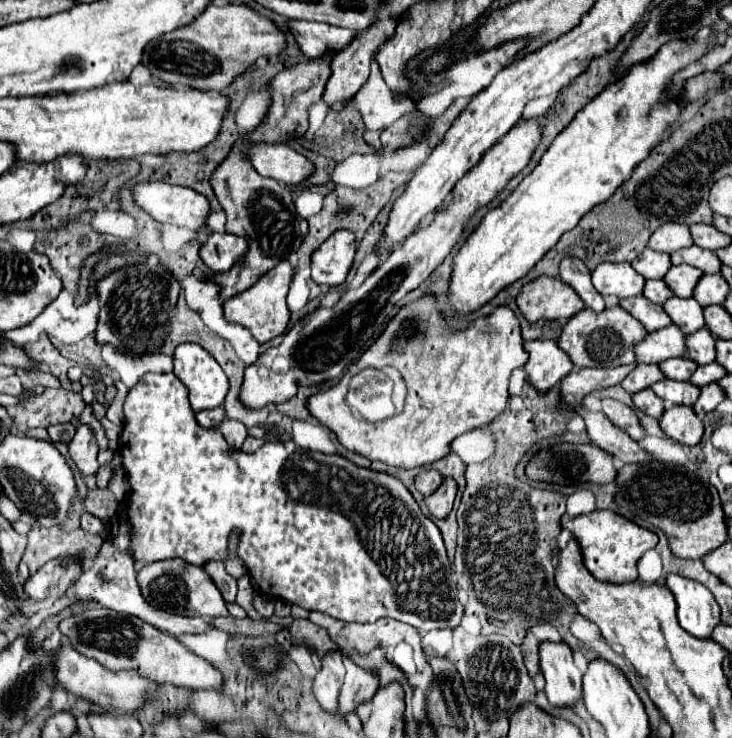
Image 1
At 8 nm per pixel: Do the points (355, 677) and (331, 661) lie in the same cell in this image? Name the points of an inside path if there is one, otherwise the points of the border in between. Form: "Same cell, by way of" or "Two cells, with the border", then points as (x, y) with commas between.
Two cells, with the border (339, 714), (339, 709), (337, 708), (337, 706), (339, 706), (341, 686), (343, 685), (345, 679), (345, 667), (343, 664), (344, 655)

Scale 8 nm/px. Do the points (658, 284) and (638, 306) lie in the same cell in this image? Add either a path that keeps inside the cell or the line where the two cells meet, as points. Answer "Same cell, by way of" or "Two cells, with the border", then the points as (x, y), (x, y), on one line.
Two cells, with the border (641, 295), (644, 296), (646, 299), (652, 301), (652, 303), (662, 305)

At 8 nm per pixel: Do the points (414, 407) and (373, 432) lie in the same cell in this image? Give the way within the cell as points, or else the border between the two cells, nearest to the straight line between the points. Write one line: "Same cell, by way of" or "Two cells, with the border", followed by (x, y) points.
Same cell, by way of (375, 435)

